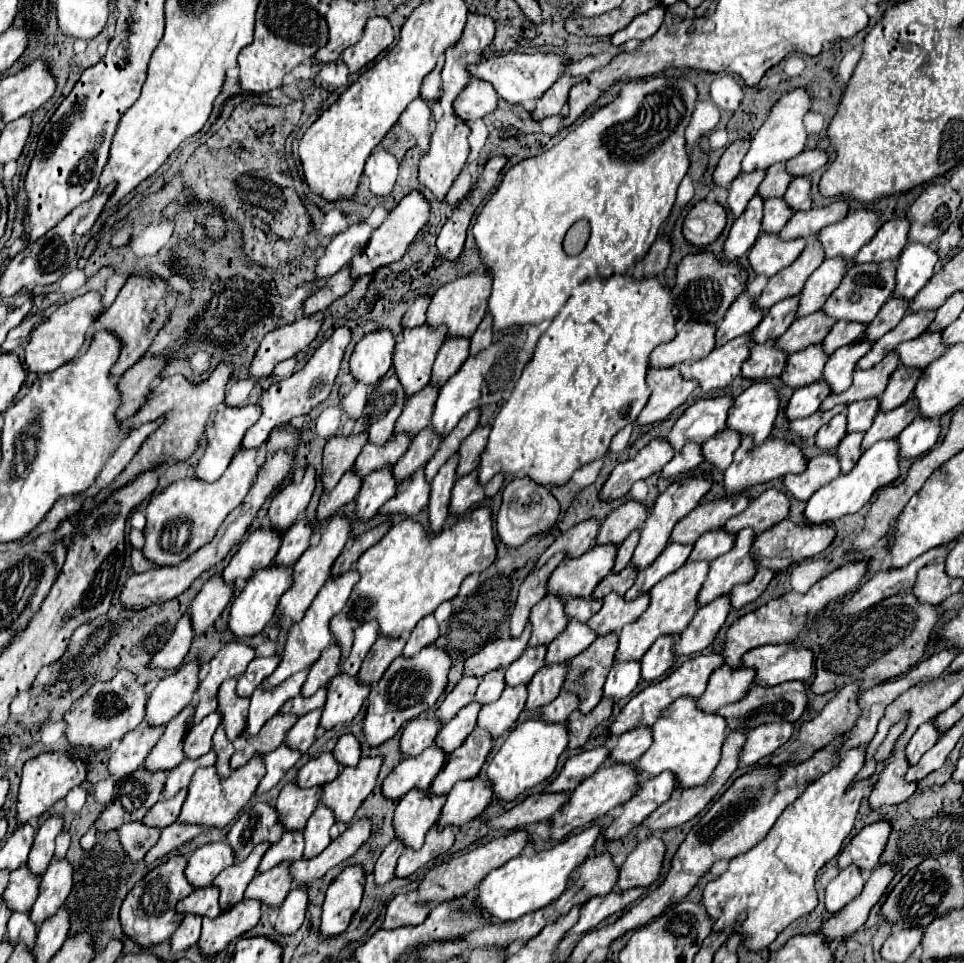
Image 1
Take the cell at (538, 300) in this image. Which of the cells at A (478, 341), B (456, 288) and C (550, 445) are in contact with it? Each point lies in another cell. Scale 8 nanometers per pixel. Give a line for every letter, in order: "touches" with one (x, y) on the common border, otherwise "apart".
A: touches (491, 321)
B: touches (490, 288)
C: touches (590, 278)

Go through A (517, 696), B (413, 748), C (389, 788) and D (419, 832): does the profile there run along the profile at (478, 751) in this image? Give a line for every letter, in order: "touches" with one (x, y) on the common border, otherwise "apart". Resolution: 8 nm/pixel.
A: touches (485, 731)
B: apart
C: touches (437, 773)
D: touches (435, 795)

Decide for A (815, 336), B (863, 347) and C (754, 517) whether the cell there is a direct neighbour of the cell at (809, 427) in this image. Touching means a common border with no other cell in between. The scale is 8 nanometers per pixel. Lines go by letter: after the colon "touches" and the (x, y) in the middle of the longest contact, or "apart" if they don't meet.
A: apart
B: apart
C: apart

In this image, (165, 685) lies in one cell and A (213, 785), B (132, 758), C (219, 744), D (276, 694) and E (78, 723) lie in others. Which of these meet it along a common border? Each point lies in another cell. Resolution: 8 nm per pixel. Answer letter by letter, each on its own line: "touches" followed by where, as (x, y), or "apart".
A: apart
B: touches (153, 726)
C: apart
D: apart
E: touches (144, 709)

